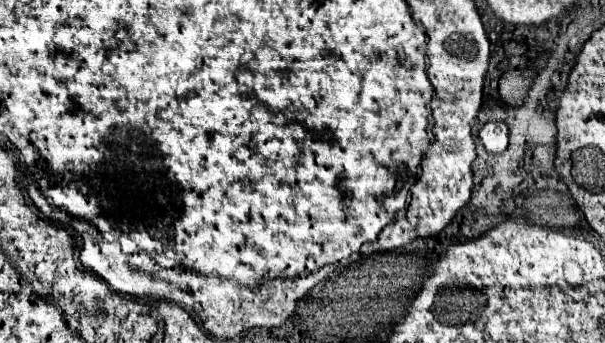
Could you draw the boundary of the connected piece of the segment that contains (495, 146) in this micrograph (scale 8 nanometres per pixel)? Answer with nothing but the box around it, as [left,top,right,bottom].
[478,122,508,154]

